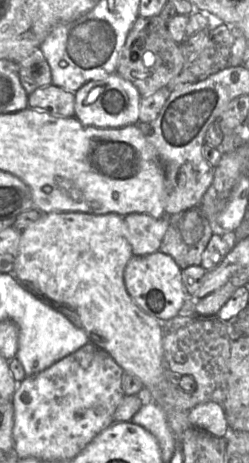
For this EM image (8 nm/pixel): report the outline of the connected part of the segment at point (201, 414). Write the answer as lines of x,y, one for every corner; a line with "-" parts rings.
207,402
193,407
188,411
188,420
192,427
218,438
225,438
230,431
222,405
215,402

